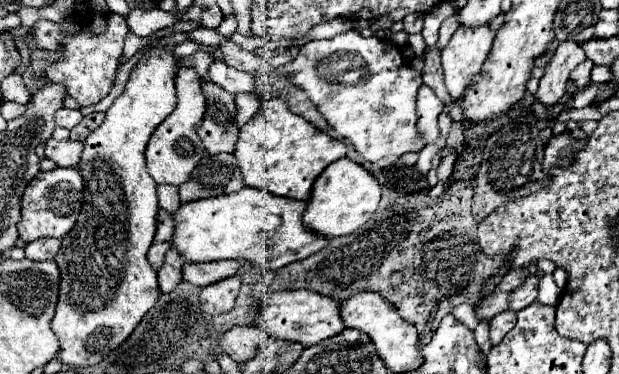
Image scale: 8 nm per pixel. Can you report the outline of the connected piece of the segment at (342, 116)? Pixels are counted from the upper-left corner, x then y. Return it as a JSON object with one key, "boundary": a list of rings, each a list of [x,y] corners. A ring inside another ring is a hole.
{"boundary":[[[356,30],[338,34],[330,40],[312,40],[300,48],[300,54],[296,60],[292,60],[286,66],[278,68],[284,72],[296,86],[306,90],[308,98],[318,106],[318,110],[324,114],[328,124],[342,136],[348,138],[358,154],[376,164],[378,168],[388,168],[394,164],[402,154],[408,152],[420,152],[424,148],[424,140],[418,134],[416,122],[416,94],[420,90],[422,72],[414,70],[404,58],[400,48],[392,40],[380,40],[376,36],[364,38]]]}

